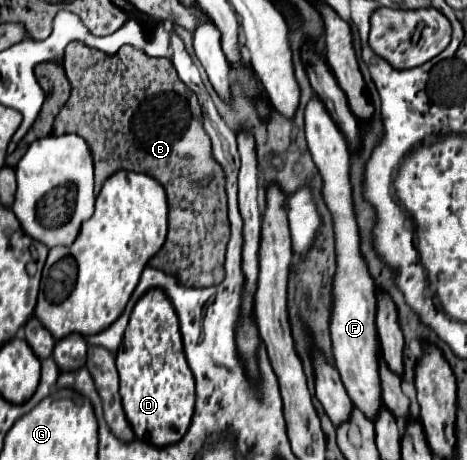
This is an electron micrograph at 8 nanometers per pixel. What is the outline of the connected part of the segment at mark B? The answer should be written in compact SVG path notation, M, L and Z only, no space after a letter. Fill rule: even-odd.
M71 41L65 47L65 73L71 83L71 97L55 119L53 135L77 133L81 135L95 161L95 191L99 193L103 181L119 171L147 173L165 185L169 199L169 233L161 251L149 261L151 267L175 275L185 287L211 287L225 279L225 249L229 241L227 193L223 167L213 159L211 139L203 129L203 115L197 95L183 85L175 65L165 57L149 57L147 53L123 45L115 55L101 53L81 41Z

